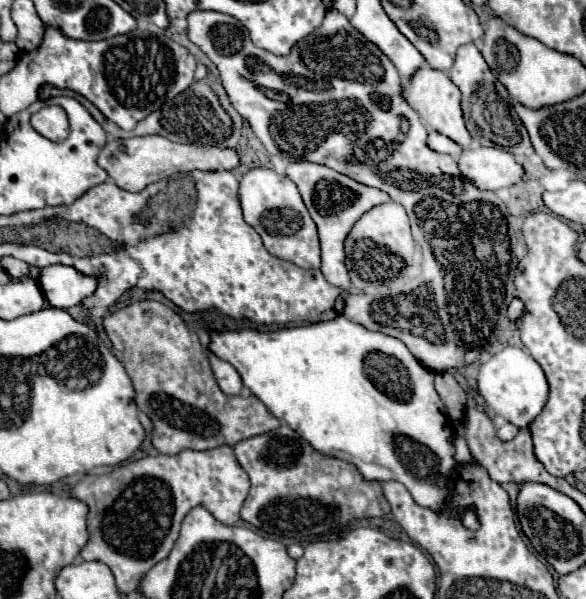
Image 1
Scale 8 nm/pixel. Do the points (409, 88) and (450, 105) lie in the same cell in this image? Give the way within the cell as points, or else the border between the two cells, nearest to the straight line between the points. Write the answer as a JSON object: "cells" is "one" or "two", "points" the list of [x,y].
{"cells":"one","points":[[430,95]]}

